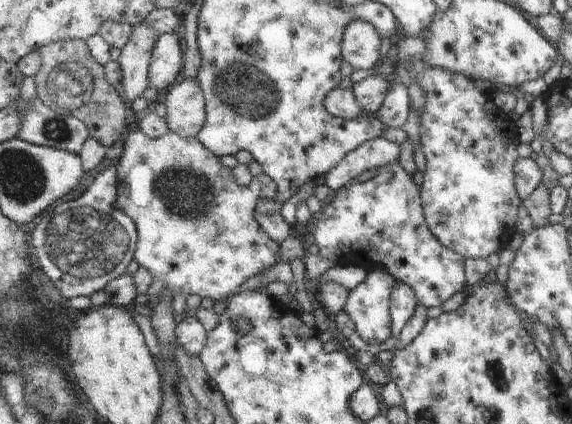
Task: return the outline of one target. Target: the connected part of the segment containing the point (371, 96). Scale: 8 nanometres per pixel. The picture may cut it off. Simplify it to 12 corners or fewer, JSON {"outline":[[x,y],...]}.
{"outline":[[378,73],[351,89],[360,107],[375,114],[388,93],[388,82]]}

